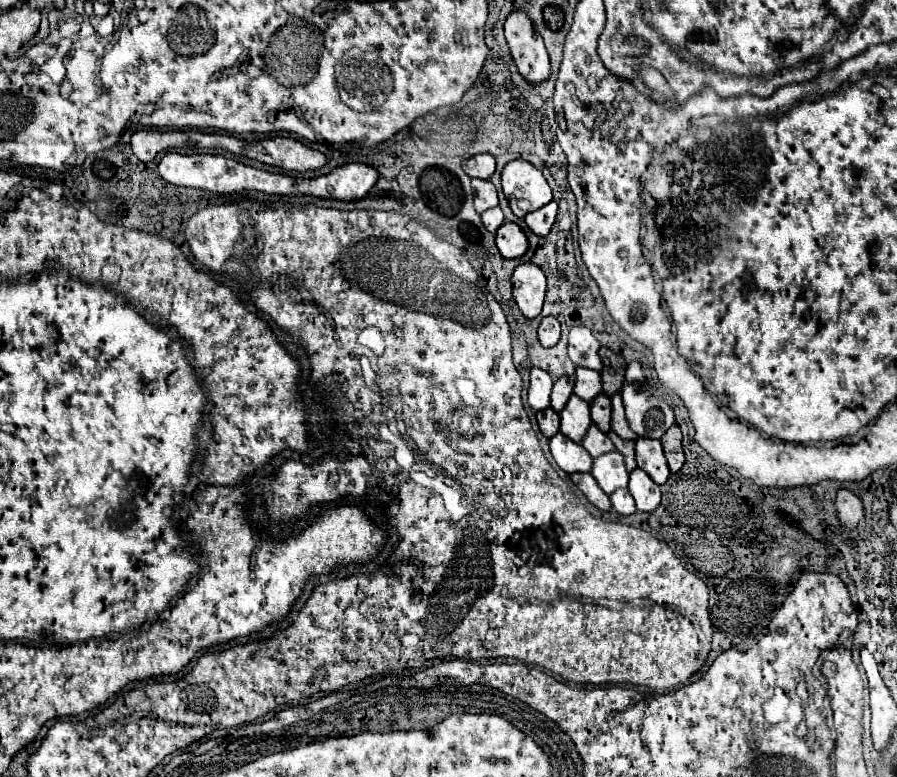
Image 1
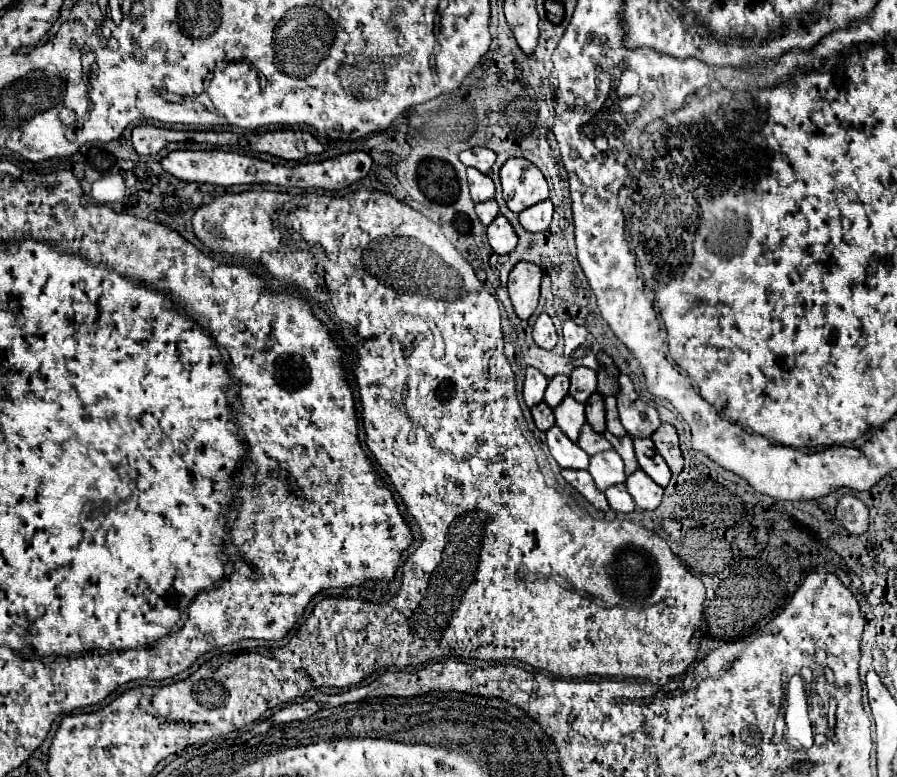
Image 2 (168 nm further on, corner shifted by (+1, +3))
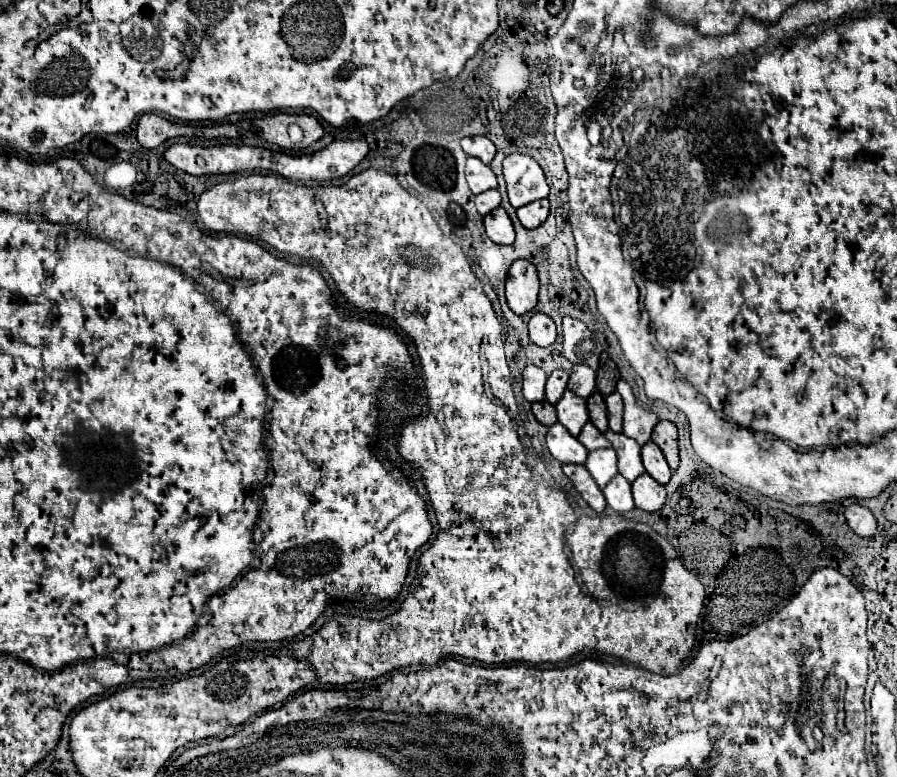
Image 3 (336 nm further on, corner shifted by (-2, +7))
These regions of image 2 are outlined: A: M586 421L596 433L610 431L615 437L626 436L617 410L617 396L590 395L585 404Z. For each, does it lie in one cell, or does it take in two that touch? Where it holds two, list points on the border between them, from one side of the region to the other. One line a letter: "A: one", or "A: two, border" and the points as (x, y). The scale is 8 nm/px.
A: two, border (603, 397), (605, 427), (607, 429)

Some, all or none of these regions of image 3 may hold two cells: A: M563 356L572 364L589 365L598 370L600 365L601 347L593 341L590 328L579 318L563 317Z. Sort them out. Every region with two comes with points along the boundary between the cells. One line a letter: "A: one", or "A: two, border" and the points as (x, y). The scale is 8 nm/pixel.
A: one

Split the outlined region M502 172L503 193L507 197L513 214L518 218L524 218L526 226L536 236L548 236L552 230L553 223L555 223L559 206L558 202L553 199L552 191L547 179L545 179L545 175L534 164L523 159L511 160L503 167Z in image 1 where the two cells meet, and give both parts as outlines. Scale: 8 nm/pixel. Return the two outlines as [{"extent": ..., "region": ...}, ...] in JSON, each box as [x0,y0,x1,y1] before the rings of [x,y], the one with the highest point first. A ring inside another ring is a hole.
[{"extent":[502,160,552,218],"region":[[[511,160],[502,172],[503,193],[518,218],[524,218],[529,212],[537,211],[552,202],[552,191],[545,175],[531,162]]]},{"extent":[524,199,558,236],"region":[[[553,199],[549,204],[524,216],[526,226],[536,236],[548,236],[555,223],[558,209],[558,202]]]}]

